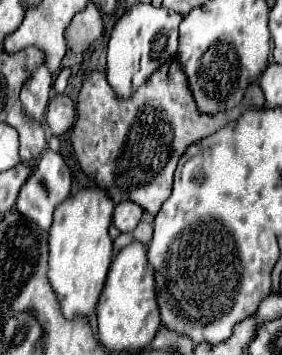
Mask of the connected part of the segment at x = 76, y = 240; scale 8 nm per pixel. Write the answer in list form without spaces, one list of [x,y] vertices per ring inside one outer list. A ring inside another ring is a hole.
[[[86,187],[54,209],[54,221],[48,233],[48,279],[66,317],[86,317],[96,309],[112,261],[112,241],[108,235],[112,211],[114,201],[106,195],[104,187]]]

